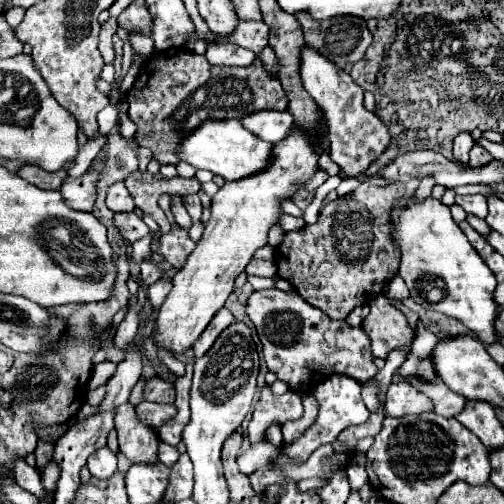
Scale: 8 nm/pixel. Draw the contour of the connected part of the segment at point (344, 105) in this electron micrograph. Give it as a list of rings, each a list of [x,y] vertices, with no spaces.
[[[306,45],[300,51],[300,77],[304,89],[314,97],[320,111],[326,115],[332,161],[336,161],[346,175],[364,173],[368,165],[388,147],[390,141],[388,127],[364,107],[364,89],[358,87],[352,77],[336,63],[320,55],[320,51],[314,47]]]

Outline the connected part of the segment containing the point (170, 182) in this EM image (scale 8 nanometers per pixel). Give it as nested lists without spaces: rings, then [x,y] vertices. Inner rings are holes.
[[[132,173],[130,177],[124,179],[124,185],[129,193],[132,193],[132,199],[136,203],[138,209],[142,209],[146,215],[150,215],[158,225],[162,233],[170,231],[170,223],[166,219],[166,215],[158,206],[158,198],[162,193],[181,194],[181,198],[189,198],[187,196],[196,195],[201,188],[201,184],[197,179],[182,179],[182,177],[174,177],[174,179],[166,179],[160,173],[150,175],[146,173]]]

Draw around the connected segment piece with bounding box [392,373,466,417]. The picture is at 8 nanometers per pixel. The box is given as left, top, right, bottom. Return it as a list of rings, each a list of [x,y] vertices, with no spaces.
[[[394,373],[392,383],[400,383],[400,381],[410,383],[418,391],[422,391],[434,403],[434,413],[436,415],[454,417],[456,413],[462,411],[462,407],[466,403],[464,397],[460,397],[454,391],[450,391],[440,379],[438,381],[426,381],[426,379],[418,377],[418,375],[400,375],[400,373]]]

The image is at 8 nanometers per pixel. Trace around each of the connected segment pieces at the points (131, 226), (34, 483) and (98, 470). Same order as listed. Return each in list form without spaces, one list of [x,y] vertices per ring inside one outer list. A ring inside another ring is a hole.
[[[114,213],[114,225],[126,241],[136,241],[150,233],[146,223],[136,213]]]
[[[14,457],[12,461],[14,467],[14,479],[20,487],[24,487],[26,491],[34,493],[40,497],[40,471],[32,469],[22,457]]]
[[[102,447],[88,457],[88,469],[94,479],[106,481],[116,473],[116,455],[108,447]]]

